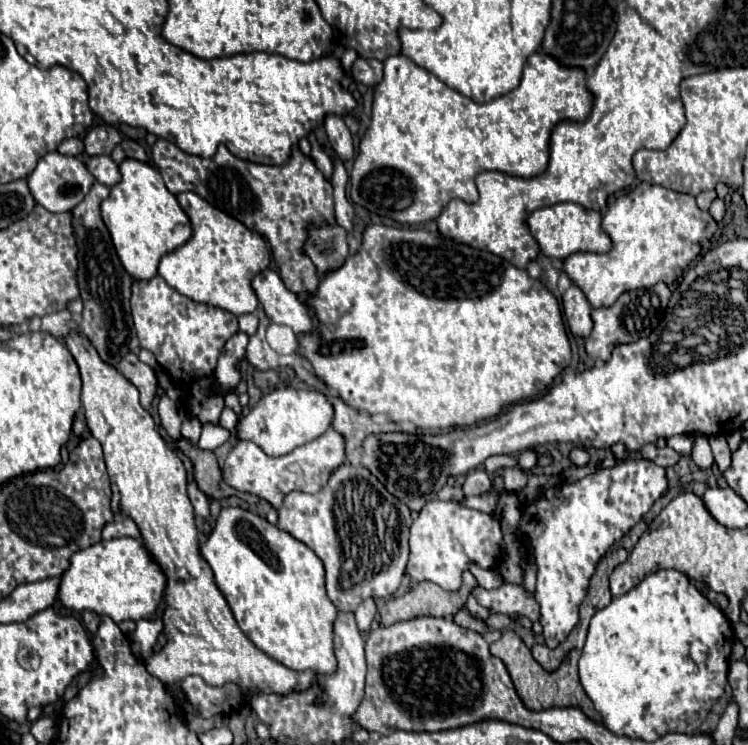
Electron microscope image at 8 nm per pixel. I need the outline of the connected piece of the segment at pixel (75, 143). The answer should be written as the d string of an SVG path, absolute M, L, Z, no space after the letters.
M68 138L58 148L58 152L66 154L66 156L78 156L82 150L84 150L84 144L80 144L80 138Z

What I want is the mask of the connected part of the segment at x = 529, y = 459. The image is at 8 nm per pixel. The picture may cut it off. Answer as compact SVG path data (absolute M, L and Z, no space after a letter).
M534 450L521 452L517 459L517 469L530 469L536 465L538 454Z

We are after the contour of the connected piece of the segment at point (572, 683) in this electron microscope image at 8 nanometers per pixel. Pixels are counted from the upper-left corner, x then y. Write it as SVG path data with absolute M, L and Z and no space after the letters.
M514 630L504 632L504 634L500 636L500 640L492 642L492 644L490 644L490 652L492 652L494 656L498 656L498 658L506 664L506 668L508 668L508 672L510 672L510 676L512 676L512 682L514 682L514 686L516 686L518 696L522 698L522 702L524 702L530 710L544 710L544 708L550 708L550 706L578 706L578 708L582 708L582 712L584 712L588 718L592 718L592 720L596 720L596 722L602 720L600 714L596 712L592 700L586 696L580 680L578 680L578 654L580 654L578 650L568 652L568 656L562 660L560 668L554 670L552 674L546 672L546 670L532 658L530 648L520 640L520 636L518 636Z

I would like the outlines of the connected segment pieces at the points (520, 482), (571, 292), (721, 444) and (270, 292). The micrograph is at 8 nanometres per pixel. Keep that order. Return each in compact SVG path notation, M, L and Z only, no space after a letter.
M504 468L504 486L526 486L528 476L516 468Z
M570 286L564 296L562 296L562 306L564 306L564 316L570 326L570 332L574 336L586 338L588 332L592 330L592 318L590 318L590 304L582 290L578 286Z
M710 436L710 446L712 446L714 460L716 460L720 472L724 472L724 468L728 468L728 464L730 464L730 454L732 454L726 438L724 436Z
M270 268L262 270L254 276L252 288L258 296L260 306L272 322L290 326L294 334L308 332L308 328L312 328L312 320L306 312L306 306L298 300L296 294L284 288L284 282L280 280L278 272Z

